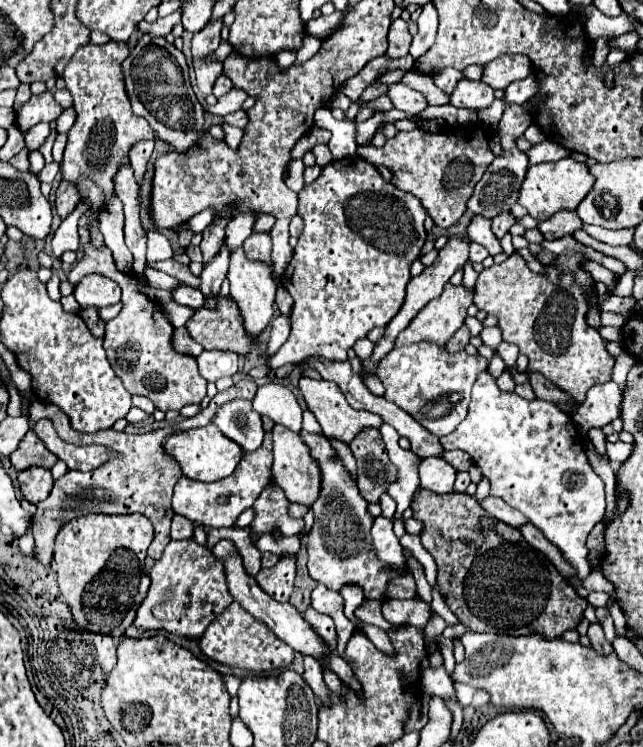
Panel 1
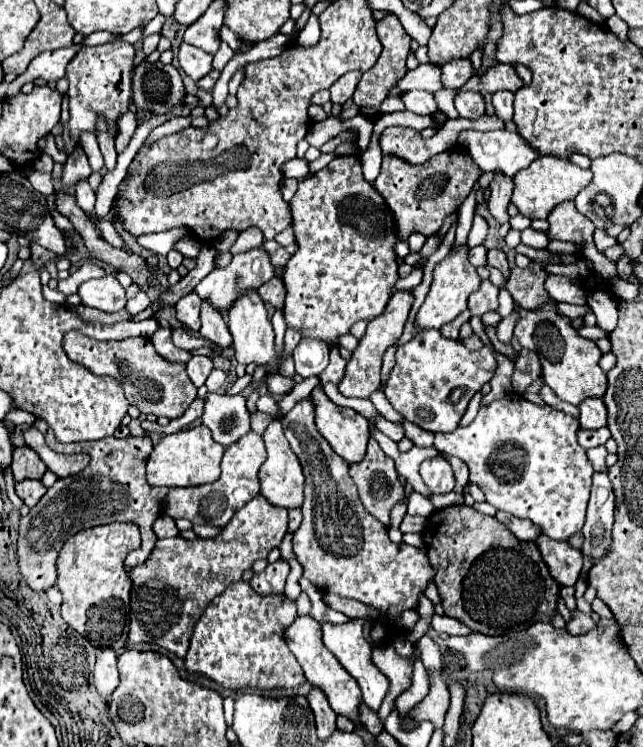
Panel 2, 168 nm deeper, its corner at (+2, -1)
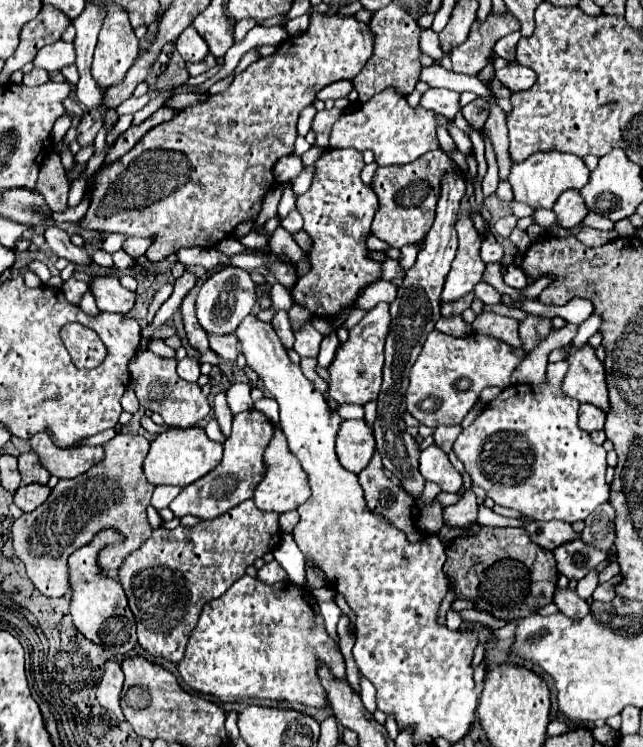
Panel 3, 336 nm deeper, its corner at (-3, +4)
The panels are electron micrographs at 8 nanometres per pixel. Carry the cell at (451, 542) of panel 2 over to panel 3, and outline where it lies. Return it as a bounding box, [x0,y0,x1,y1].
[444,524,556,620]

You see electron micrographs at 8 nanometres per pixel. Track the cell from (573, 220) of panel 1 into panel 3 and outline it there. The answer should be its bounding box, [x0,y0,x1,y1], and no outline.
[552,190,588,228]

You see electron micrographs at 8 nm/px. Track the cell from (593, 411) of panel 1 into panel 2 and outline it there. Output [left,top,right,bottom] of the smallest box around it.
[579,399,607,429]

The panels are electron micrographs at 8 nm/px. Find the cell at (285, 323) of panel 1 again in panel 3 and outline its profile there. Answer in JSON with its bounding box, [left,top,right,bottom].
[227,383,254,415]

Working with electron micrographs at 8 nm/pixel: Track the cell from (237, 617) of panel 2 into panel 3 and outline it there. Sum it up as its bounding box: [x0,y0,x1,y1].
[178,574,346,708]

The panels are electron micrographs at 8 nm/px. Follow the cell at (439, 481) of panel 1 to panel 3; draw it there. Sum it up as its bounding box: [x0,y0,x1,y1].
[420,444,464,492]

